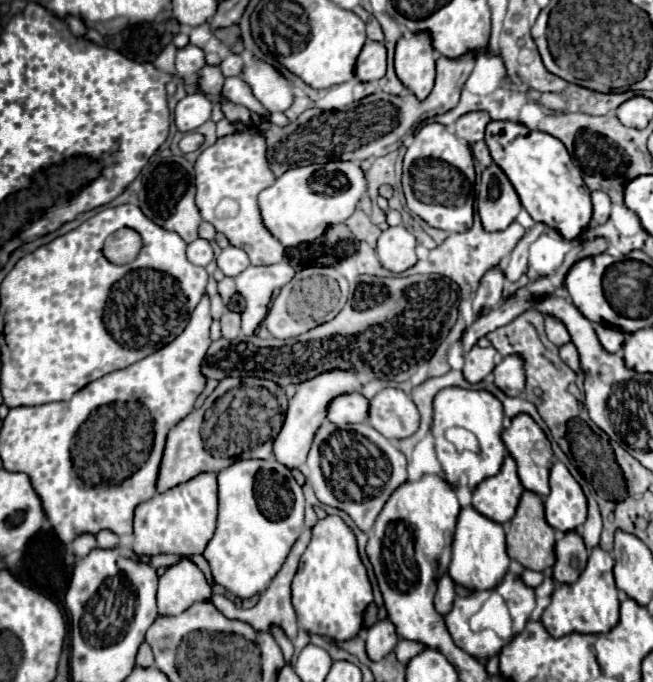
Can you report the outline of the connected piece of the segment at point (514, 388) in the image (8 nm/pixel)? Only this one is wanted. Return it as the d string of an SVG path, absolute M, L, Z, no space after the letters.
M510 354L498 362L494 368L496 386L508 396L520 396L526 386L526 372L522 370L522 358Z

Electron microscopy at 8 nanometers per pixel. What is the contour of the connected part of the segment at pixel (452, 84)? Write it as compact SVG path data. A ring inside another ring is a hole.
M464 54L456 60L440 56L436 60L436 84L426 100L418 100L414 94L394 96L382 90L362 98L354 108L342 112L322 112L318 108L306 110L300 118L284 128L274 124L262 124L260 130L268 142L268 162L274 176L282 176L286 170L308 164L326 164L330 160L366 160L374 156L386 156L402 146L406 136L412 136L416 126L426 118L438 116L454 108L460 100L460 90L468 80L476 62L476 54Z

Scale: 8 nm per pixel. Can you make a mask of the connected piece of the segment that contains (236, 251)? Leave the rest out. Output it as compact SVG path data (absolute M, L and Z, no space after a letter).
M228 246L220 252L218 256L218 268L226 274L226 276L238 276L242 270L246 270L250 266L248 254L242 248L236 246Z

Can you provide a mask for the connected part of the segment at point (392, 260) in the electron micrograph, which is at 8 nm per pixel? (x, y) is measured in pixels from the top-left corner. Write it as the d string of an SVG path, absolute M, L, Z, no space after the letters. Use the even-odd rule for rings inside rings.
M390 226L382 232L378 240L378 258L392 272L404 272L406 268L416 264L416 238L404 226Z

